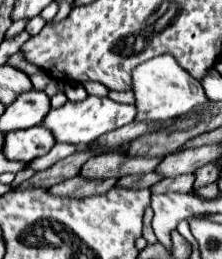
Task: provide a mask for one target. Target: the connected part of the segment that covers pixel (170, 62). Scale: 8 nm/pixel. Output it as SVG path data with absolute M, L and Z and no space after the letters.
M158 55L150 61L138 65L132 71L132 91L136 99L136 121L166 121L190 111L198 103L206 103L206 95L202 85L196 79L190 79L182 67L178 67L176 59L170 55Z

